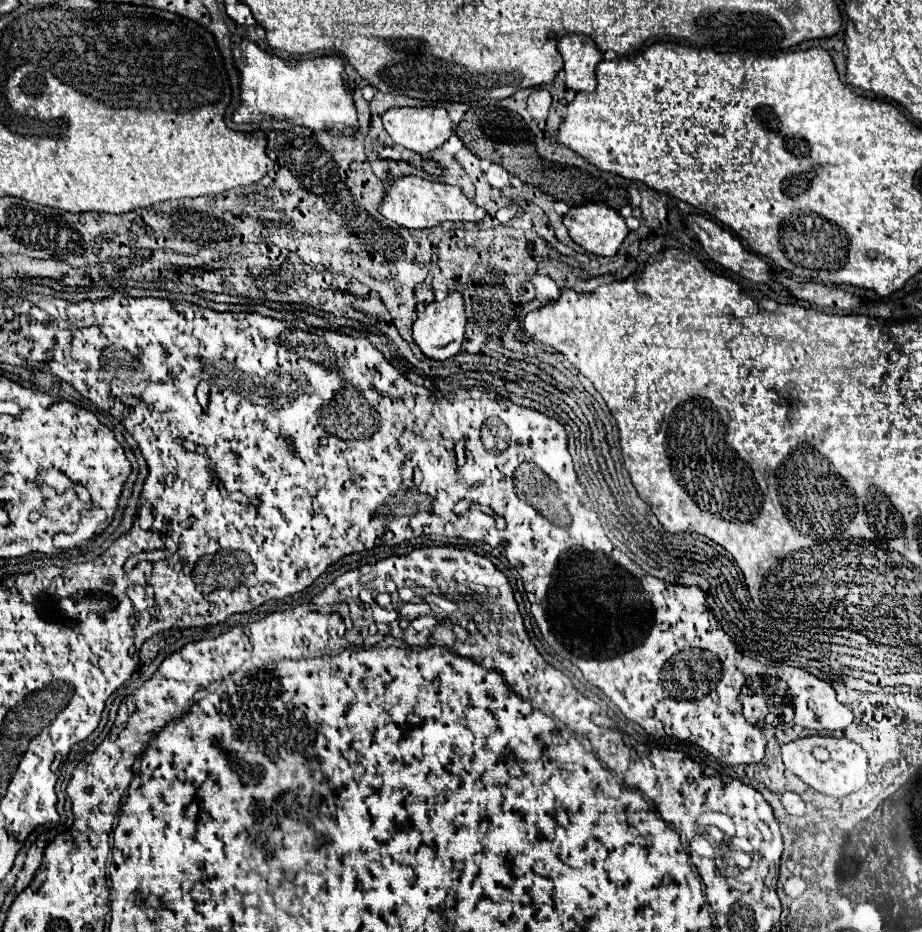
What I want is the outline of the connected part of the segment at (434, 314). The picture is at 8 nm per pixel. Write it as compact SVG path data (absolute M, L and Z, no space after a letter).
M451 292L443 300L431 302L413 322L413 340L419 346L419 350L433 360L447 360L461 352L461 342L465 340L465 308L463 308L463 296L459 292Z

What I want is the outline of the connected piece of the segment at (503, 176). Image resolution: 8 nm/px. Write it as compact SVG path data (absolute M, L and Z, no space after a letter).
M491 164L491 168L487 170L487 180L489 180L489 184L493 186L493 188L505 188L505 186L509 186L509 172L505 170L505 168L501 168L499 164Z

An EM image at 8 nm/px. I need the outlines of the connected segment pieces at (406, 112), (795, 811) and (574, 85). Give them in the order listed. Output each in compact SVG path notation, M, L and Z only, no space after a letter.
M391 108L383 114L383 126L395 144L419 156L437 150L453 134L445 108Z
M785 792L785 794L781 796L781 802L785 804L785 810L787 810L789 814L793 814L793 816L801 816L801 814L807 812L805 802L803 802L801 796L795 794L795 792Z
M567 34L557 38L557 50L565 62L565 88L575 92L593 92L597 86L595 66L603 54L583 34Z

